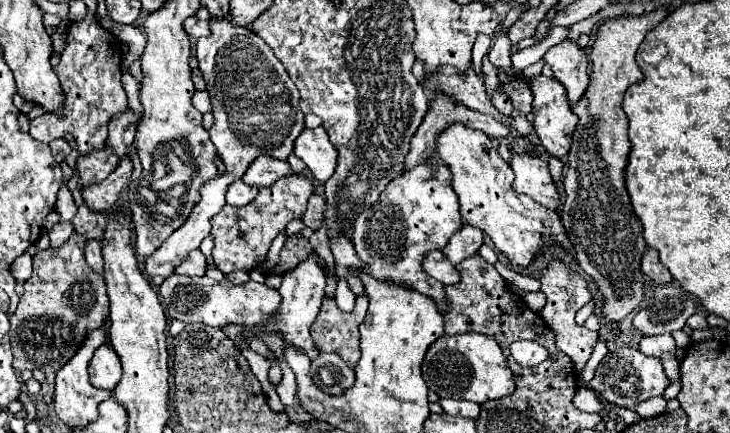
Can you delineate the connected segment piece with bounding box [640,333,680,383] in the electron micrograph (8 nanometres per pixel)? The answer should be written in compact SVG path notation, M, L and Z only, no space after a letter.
M662 333L656 337L642 337L640 351L644 355L658 357L672 383L680 379L680 362L676 359L676 343L670 333Z

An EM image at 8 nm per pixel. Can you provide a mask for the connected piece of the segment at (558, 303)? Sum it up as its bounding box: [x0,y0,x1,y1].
[540,261,598,373]

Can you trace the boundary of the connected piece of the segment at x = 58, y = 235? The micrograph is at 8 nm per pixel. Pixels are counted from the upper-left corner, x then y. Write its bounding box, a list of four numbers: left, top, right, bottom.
[50,221,74,249]

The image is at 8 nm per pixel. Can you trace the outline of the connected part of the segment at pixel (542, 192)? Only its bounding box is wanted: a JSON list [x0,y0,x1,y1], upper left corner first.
[512,155,560,209]

